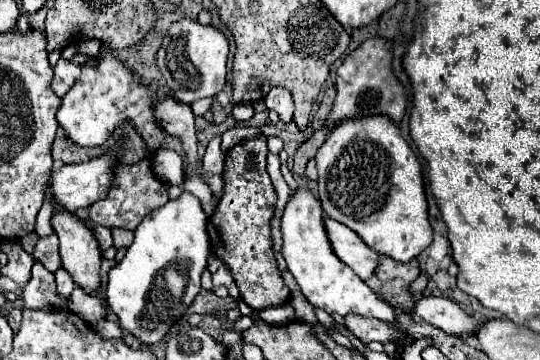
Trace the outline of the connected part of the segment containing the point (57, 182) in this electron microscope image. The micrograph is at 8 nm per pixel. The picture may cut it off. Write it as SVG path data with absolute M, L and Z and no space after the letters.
M98 157L78 165L62 165L58 171L50 173L46 191L52 195L56 211L64 209L74 213L108 195L112 173L114 165L108 157Z

